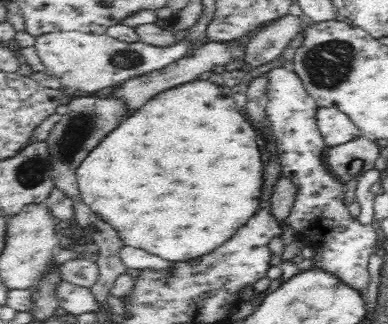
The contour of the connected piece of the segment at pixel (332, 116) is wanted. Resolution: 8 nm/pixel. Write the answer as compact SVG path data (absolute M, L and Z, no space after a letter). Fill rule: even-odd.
M319 108L317 123L328 147L338 146L354 140L361 132L338 110Z

